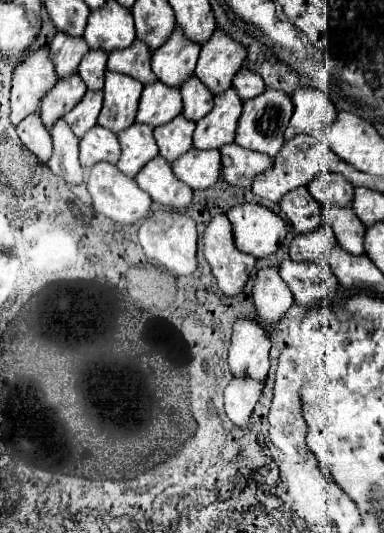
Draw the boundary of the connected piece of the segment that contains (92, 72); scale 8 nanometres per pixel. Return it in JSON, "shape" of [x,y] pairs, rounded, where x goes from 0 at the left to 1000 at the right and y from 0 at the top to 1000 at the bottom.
{"shape":[[[229,94],[219,109],[208,113],[203,139],[224,154],[234,169],[266,169],[271,161],[271,139],[276,139],[276,109],[281,101],[271,94]]]}

